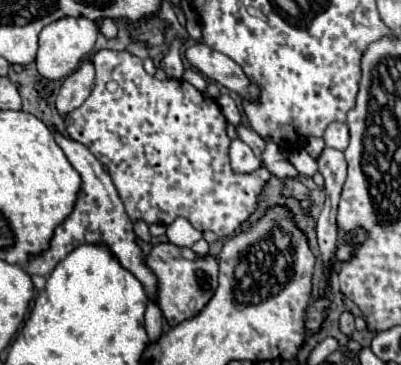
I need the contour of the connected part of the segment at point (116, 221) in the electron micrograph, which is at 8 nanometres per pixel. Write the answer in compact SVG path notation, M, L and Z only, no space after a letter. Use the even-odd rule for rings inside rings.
M58 130L52 132L54 134L54 140L56 144L64 150L66 158L70 160L70 164L78 170L78 174L82 176L82 188L80 188L80 196L78 196L78 202L72 210L72 214L64 220L64 226L60 224L54 232L54 238L50 242L50 250L48 252L42 252L38 256L32 256L28 266L26 266L26 272L28 274L50 274L54 270L54 266L66 258L74 248L82 246L82 244L106 244L110 246L112 254L120 260L120 264L130 270L140 282L142 286L146 288L146 294L150 296L152 302L156 302L156 288L158 288L158 278L156 274L146 266L144 262L144 256L142 256L142 250L140 246L136 244L136 234L132 230L132 220L128 218L128 214L124 212L124 204L108 176L108 172L104 170L104 166L96 160L96 156L92 156L92 152L88 152L88 146L68 138L68 136L62 136Z

